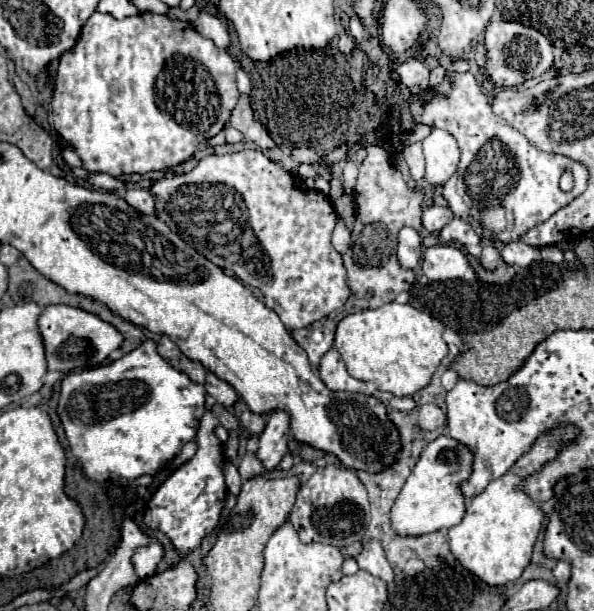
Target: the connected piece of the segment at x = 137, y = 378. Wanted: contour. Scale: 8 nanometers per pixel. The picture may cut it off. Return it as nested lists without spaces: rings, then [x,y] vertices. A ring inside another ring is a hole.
[[[146,339],[138,349],[112,361],[110,365],[68,373],[62,379],[56,413],[68,437],[70,451],[82,463],[82,471],[88,479],[98,483],[109,480],[128,483],[144,473],[154,475],[160,471],[166,461],[180,453],[184,443],[196,437],[198,421],[206,411],[204,403],[206,389],[176,371],[170,361],[158,355],[156,343]]]

